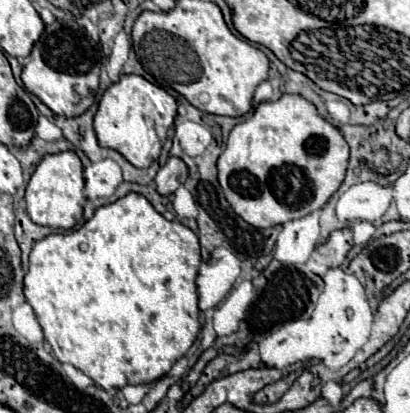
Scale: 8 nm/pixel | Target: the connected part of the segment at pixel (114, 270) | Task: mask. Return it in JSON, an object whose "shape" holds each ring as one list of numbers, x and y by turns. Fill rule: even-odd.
{"shape":[[128,193,126,197,118,199,116,203,98,207,94,217,86,221,80,229,68,233,48,235,32,247,30,253,30,269,24,277,24,295,30,307,34,309,40,327,44,329,46,341,52,345,52,351,60,363,70,363,82,373,86,373,96,385,102,389,122,389,124,385,138,385,138,383,154,383,162,379,170,367,186,355,192,343,198,339,200,333,200,309,198,309,198,295,196,295,196,273,200,267,200,241,192,229,182,223,174,223,164,219,144,195]]}

